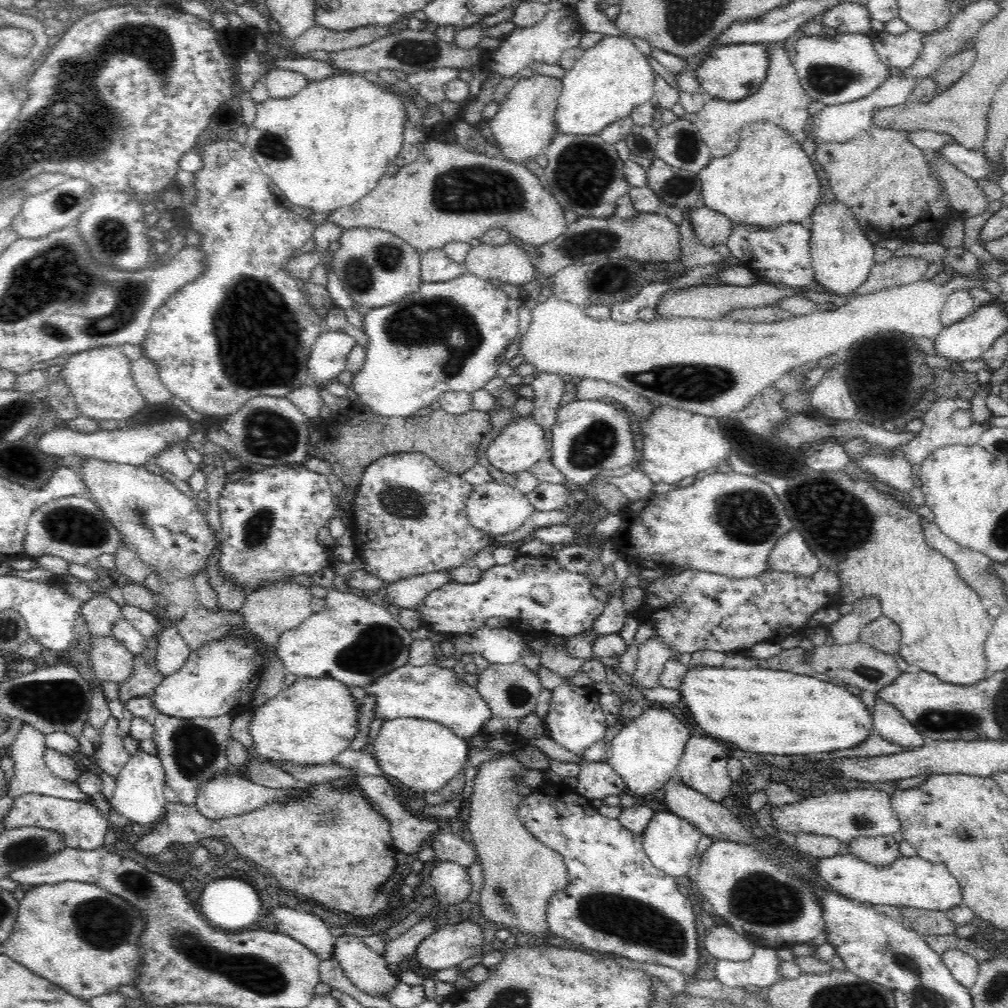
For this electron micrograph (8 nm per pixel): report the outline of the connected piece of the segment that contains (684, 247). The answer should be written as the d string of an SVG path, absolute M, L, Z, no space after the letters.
M690 208L682 210L682 221L678 225L680 233L680 262L690 269L694 266L708 265L722 262L721 255L713 248L708 248L700 244L700 239L696 236L691 221L689 220Z

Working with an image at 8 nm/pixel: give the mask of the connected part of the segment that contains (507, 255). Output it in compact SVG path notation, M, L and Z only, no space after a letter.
M512 240L500 246L480 243L472 247L464 271L482 279L497 278L505 284L524 285L536 278L536 267L518 242Z

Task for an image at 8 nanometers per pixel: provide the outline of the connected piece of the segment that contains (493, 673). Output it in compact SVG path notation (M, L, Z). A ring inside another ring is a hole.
M521 661L512 664L488 664L486 670L482 670L477 684L477 691L481 694L494 718L519 718L522 720L534 712L542 683L539 676L532 673Z

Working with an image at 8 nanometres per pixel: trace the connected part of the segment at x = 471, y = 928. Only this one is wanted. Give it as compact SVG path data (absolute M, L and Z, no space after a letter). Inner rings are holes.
M466 916L464 922L439 928L434 931L434 934L428 935L428 938L420 942L416 949L416 959L414 959L412 964L432 971L458 966L460 962L464 962L464 960L468 960L468 958L472 956L484 953L488 946L483 938L484 934L480 926L469 920Z

